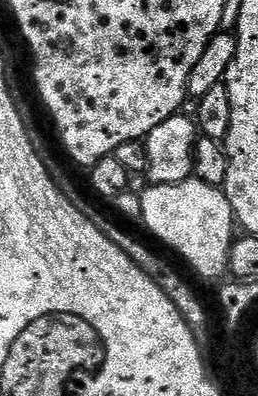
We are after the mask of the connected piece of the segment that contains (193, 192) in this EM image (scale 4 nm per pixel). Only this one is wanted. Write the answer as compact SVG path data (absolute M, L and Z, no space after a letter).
M189 178L184 181L176 182L172 185L156 185L150 184L149 188L145 193L141 195L142 198L142 215L140 217L141 223L146 223L146 228L151 232L152 235L155 236L158 240L163 240L164 243L167 244L168 247L171 248L174 252L179 252L180 255L183 256L184 259L187 260L188 263L191 264L192 267L195 268L196 271L199 272L200 275L203 276L206 280L214 280L217 276L226 276L229 266L230 266L230 248L234 245L236 239L236 233L234 233L234 228L236 229L236 221L234 218L234 211L232 210L232 206L228 202L228 198L226 197L225 191L222 188L217 188L216 186L208 186L204 181L197 178Z

